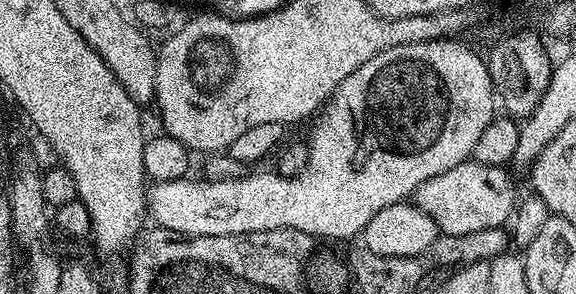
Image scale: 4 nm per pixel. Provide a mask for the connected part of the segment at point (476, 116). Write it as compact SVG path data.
M446 37L435 41L423 41L415 45L395 45L391 49L383 49L383 53L371 57L371 61L363 61L363 65L359 65L359 69L355 69L351 77L347 77L334 89L333 96L320 116L321 124L314 129L313 139L308 140L307 165L295 178L288 179L269 170L270 172L261 171L258 175L242 173L233 179L186 177L175 181L157 181L147 191L147 211L151 219L154 219L152 222L158 227L166 227L167 230L180 235L242 235L259 230L290 227L302 230L303 233L314 236L318 240L349 239L352 235L360 236L364 232L367 221L371 221L371 217L375 217L379 209L408 200L416 192L417 187L423 185L423 181L431 181L431 177L439 177L439 173L447 173L447 169L455 169L455 165L470 162L475 145L479 145L479 137L483 134L483 129L487 129L487 125L495 117L495 111L493 111L495 92L489 76L488 62L482 56L480 59L471 48L456 43L457 41L456 38Z

